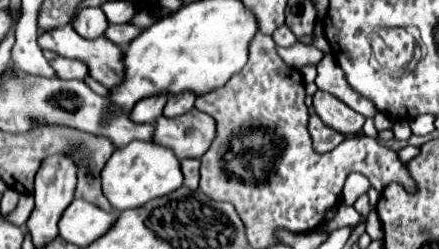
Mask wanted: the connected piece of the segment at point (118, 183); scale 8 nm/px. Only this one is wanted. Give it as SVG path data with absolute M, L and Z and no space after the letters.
M131 141L125 147L119 147L111 159L107 161L103 173L103 195L109 199L113 209L127 211L133 207L141 207L155 197L163 197L183 185L183 175L179 167L179 159L171 149L161 147L153 141Z

